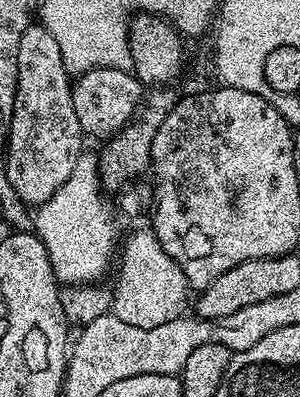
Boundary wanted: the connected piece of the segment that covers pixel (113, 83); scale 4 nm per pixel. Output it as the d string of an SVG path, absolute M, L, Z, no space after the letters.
M101 66L95 70L86 70L72 83L74 112L78 115L81 131L89 139L107 140L119 133L136 117L145 97L145 87L135 74L118 66Z

